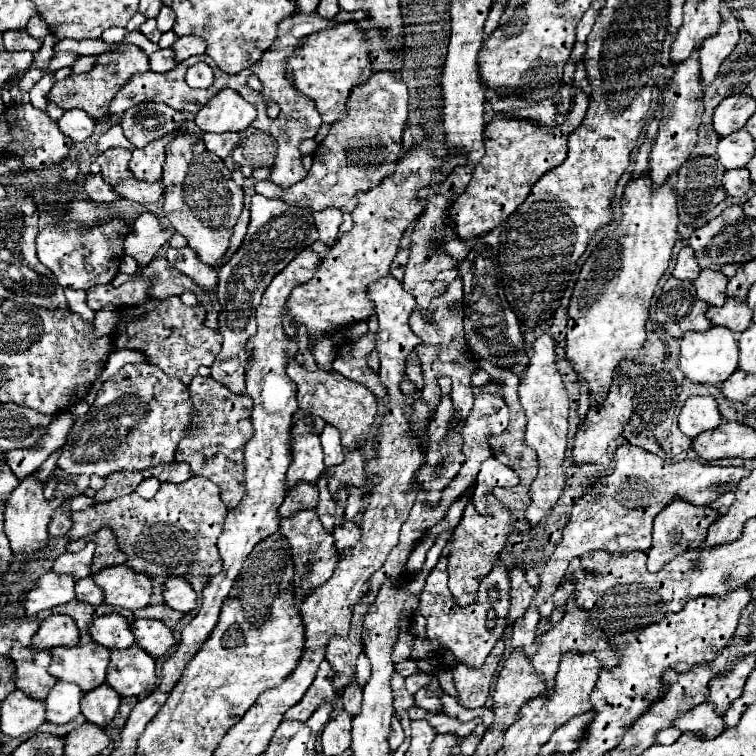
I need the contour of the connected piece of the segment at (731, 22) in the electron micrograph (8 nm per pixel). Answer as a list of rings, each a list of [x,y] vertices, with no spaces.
[[[723,12],[721,16],[721,26],[715,34],[711,34],[703,44],[701,44],[701,82],[703,86],[711,84],[719,72],[721,62],[733,52],[735,44],[739,42],[739,28],[737,28],[737,18],[731,12]]]

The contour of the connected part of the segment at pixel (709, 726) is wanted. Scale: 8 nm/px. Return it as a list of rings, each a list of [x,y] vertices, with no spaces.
[[[703,702],[699,706],[695,706],[693,710],[685,712],[683,716],[679,716],[675,720],[675,726],[683,732],[705,732],[707,736],[715,736],[719,732],[724,732],[726,730],[725,724],[723,724],[723,718],[721,714],[715,712],[715,708],[711,708],[711,704]]]

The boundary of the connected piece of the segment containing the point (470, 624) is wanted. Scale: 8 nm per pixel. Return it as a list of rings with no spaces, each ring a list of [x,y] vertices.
[[[445,558],[440,559],[431,571],[429,578],[427,578],[427,584],[421,592],[419,614],[427,618],[427,640],[439,640],[441,646],[445,646],[447,650],[451,650],[455,654],[457,662],[463,662],[463,664],[469,664],[469,666],[481,666],[481,662],[489,656],[491,648],[495,646],[501,632],[505,630],[503,620],[505,620],[505,614],[509,612],[509,576],[507,576],[507,570],[505,570],[503,562],[497,564],[497,568],[491,572],[489,578],[497,580],[499,596],[501,596],[497,600],[497,606],[495,606],[495,610],[499,614],[495,632],[489,632],[487,626],[485,626],[485,616],[487,616],[487,610],[489,610],[487,590],[485,590],[485,600],[479,600],[477,604],[471,604],[467,608],[461,608],[461,606],[455,604],[448,588],[447,560]]]

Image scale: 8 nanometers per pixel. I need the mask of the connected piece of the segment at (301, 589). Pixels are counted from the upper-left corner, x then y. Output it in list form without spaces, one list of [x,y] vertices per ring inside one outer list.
[[[303,510],[293,514],[291,518],[283,518],[281,520],[281,534],[287,536],[287,540],[291,542],[291,550],[293,550],[293,560],[295,560],[295,596],[299,602],[305,600],[305,596],[311,594],[313,588],[325,584],[339,562],[339,552],[335,550],[335,540],[331,534],[327,534],[317,518],[317,514],[313,510]]]

